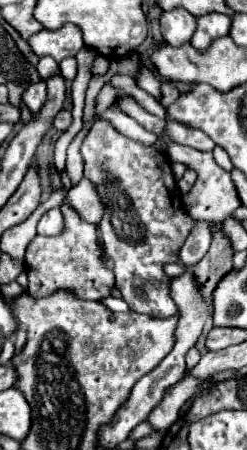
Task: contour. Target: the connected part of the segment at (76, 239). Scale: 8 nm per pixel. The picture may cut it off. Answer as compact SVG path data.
M63 198L61 212L65 218L65 228L56 237L36 237L29 244L25 254L29 294L35 298L51 296L57 290L65 290L83 300L101 300L111 294L113 288L113 270L99 250L99 232L97 226L81 220L81 216L67 204Z

